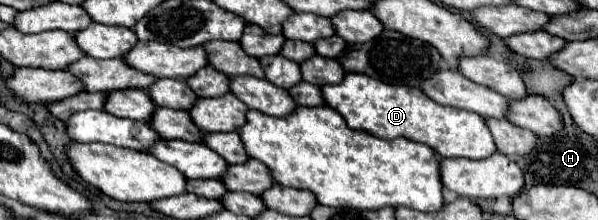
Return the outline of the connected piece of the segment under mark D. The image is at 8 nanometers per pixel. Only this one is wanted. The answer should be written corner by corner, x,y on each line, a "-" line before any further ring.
346,73
340,83
324,85
320,89
328,107
336,109
356,131
366,131
380,139
406,137
410,141
426,143
440,157
484,159
496,153
496,145
492,141
488,125
480,115
466,109
438,105
416,87
388,85
368,75

